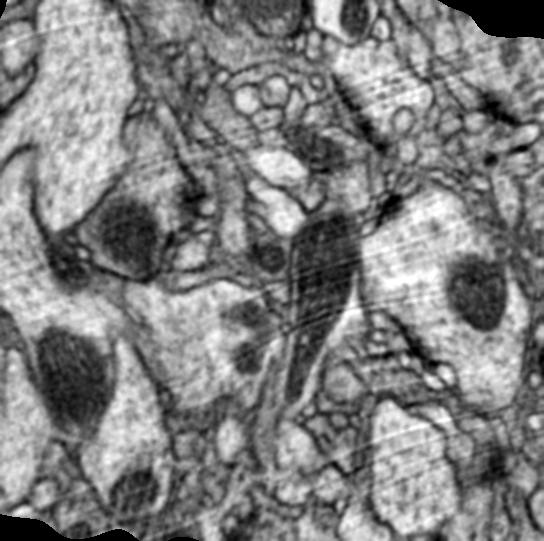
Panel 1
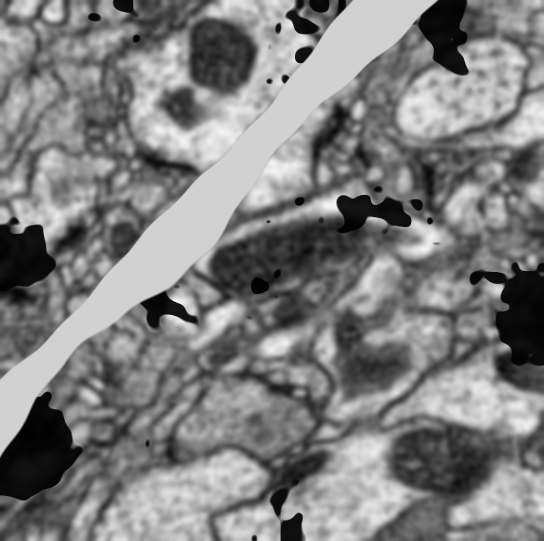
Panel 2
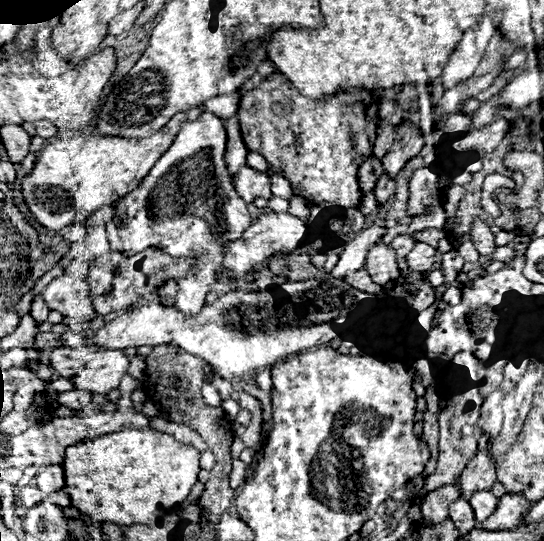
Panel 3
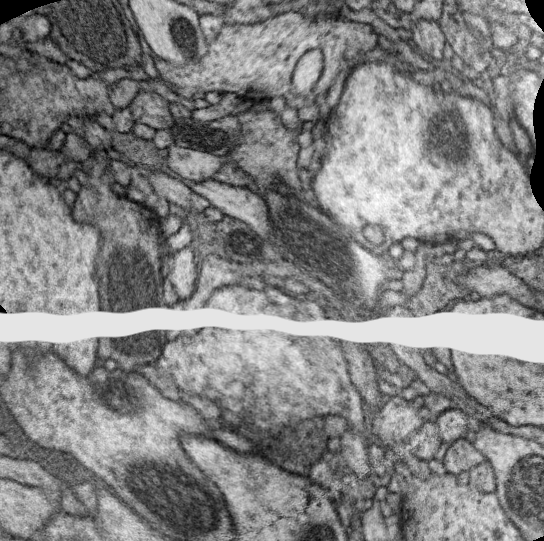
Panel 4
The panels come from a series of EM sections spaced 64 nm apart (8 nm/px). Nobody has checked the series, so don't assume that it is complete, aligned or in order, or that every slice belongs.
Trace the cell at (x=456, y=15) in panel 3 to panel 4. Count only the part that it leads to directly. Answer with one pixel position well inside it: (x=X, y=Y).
(x=31, y=260)

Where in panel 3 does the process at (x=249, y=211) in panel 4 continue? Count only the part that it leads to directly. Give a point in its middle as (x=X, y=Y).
(x=352, y=259)

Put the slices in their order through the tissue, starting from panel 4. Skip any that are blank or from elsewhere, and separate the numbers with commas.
4, 1, 2, 3

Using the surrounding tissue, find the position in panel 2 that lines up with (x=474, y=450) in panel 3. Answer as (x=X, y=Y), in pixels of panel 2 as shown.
(x=60, y=61)

